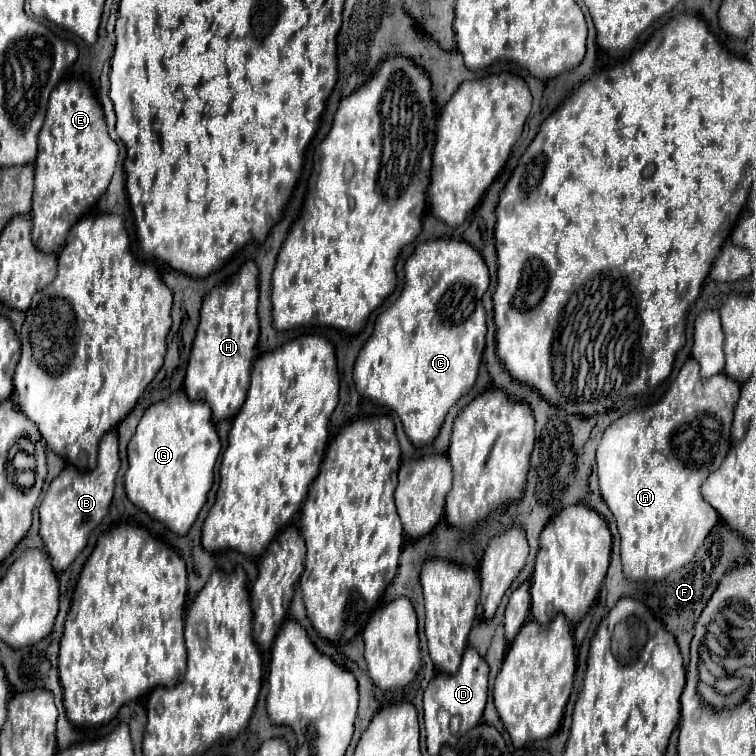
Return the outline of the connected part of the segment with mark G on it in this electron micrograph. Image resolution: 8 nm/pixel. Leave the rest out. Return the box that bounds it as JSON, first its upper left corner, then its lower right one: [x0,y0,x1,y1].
[126,390,220,536]

